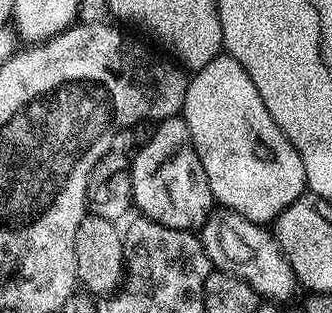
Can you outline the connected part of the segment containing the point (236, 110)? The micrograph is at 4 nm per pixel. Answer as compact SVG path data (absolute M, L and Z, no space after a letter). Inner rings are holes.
M219 55L187 80L180 116L186 120L188 135L192 135L196 155L200 155L204 175L208 175L212 195L221 208L231 209L249 221L270 223L307 192L304 163L296 147L276 127L272 115L268 115L268 107L264 107L264 99L260 99L260 91L256 91L256 83L248 79L248 71L240 67L236 58Z

